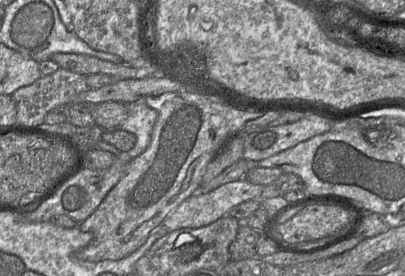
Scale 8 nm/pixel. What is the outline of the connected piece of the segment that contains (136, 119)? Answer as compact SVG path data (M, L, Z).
M138 100L127 105L128 117L116 128L128 131L137 137L135 146L128 151L129 157L134 159L149 146L158 112L150 108L144 100Z

